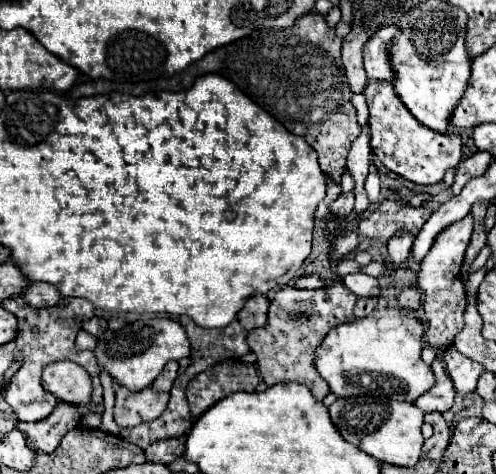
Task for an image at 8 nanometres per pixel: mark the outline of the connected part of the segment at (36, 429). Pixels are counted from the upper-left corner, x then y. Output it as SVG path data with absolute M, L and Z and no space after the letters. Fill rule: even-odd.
M58 402L54 412L38 422L18 422L16 428L24 432L28 446L40 452L54 452L64 434L80 424L82 412L74 404Z

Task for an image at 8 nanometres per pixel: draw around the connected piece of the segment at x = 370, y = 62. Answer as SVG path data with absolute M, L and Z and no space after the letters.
M384 26L364 44L364 70L370 80L396 80L396 72L392 72L392 64L388 64L388 44L398 34L400 28Z

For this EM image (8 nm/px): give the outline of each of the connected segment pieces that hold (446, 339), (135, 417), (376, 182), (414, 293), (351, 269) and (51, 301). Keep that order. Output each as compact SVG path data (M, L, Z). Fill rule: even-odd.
M468 214L464 220L454 222L448 226L440 236L436 236L436 244L432 246L432 252L422 260L418 270L418 284L416 288L422 294L422 308L424 318L428 322L426 340L436 350L448 350L454 344L454 338L464 328L464 308L466 308L466 288L460 278L460 268L464 262L464 252L470 242L472 234L472 216Z
M120 388L116 392L114 420L121 428L134 427L138 422L158 418L167 404L168 394L158 394L152 388L144 388L140 392Z
M371 153L369 157L370 167L368 178L366 178L366 186L370 186L370 198L372 198L372 208L378 206L380 202L380 177L379 173L376 172L376 167L374 165L375 155Z
M404 288L398 296L398 304L404 310L418 310L420 308L420 294L416 288Z
M344 259L338 262L336 271L339 276L345 276L346 274L356 273L361 271L362 266L351 259Z
M46 282L28 284L28 288L24 288L24 292L22 292L22 298L26 300L26 304L30 308L48 308L48 306L54 306L62 300L58 290Z

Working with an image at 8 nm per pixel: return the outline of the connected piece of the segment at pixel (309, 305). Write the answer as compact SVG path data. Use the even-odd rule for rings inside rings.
M342 282L320 290L298 290L290 286L278 290L270 302L266 326L250 330L246 338L250 350L256 354L256 366L266 386L274 386L278 382L298 382L310 388L314 398L322 402L330 394L330 388L314 368L314 350L334 326L356 320L354 304L356 296Z

